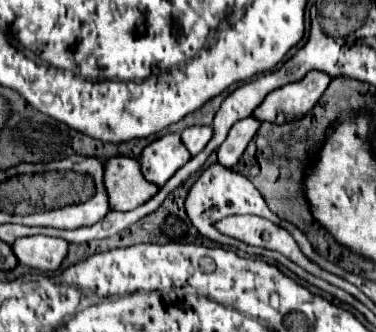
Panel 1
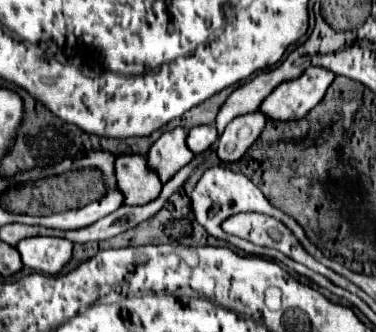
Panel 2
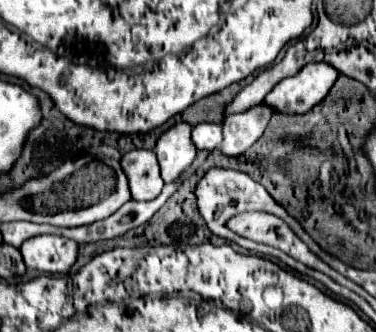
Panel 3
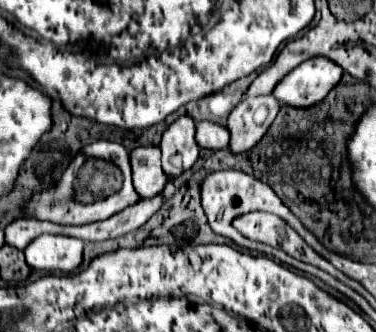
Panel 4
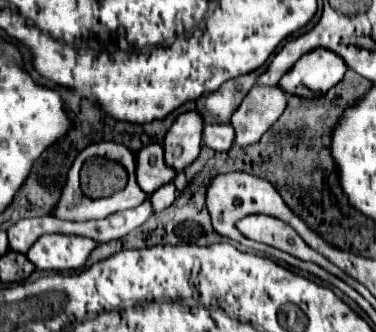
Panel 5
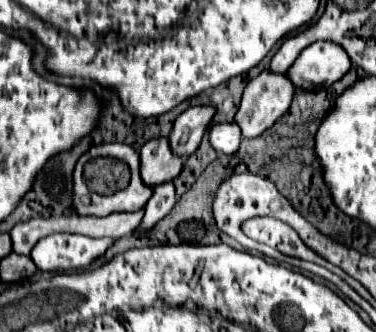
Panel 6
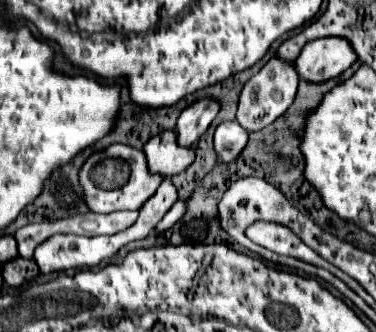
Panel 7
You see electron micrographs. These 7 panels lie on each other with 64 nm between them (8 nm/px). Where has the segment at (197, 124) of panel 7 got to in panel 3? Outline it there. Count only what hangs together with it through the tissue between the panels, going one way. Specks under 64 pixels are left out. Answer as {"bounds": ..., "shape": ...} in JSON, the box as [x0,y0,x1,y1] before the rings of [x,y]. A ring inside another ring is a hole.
{"bounds":[156,122,196,182],"shape":[[[178,122],[168,128],[156,144],[156,154],[160,160],[160,170],[164,182],[174,182],[196,158],[196,146],[190,138],[192,126],[188,122]]]}

